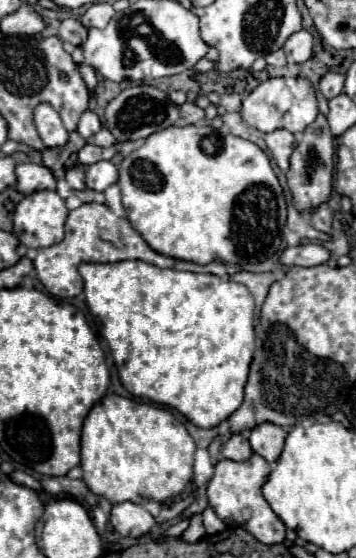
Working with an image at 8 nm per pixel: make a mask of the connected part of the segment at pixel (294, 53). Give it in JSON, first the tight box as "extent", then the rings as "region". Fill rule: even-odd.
{"extent":[283,29,313,63],"region":[[[307,29],[293,33],[285,41],[283,51],[287,55],[287,63],[305,63],[313,55],[313,35]]]}

